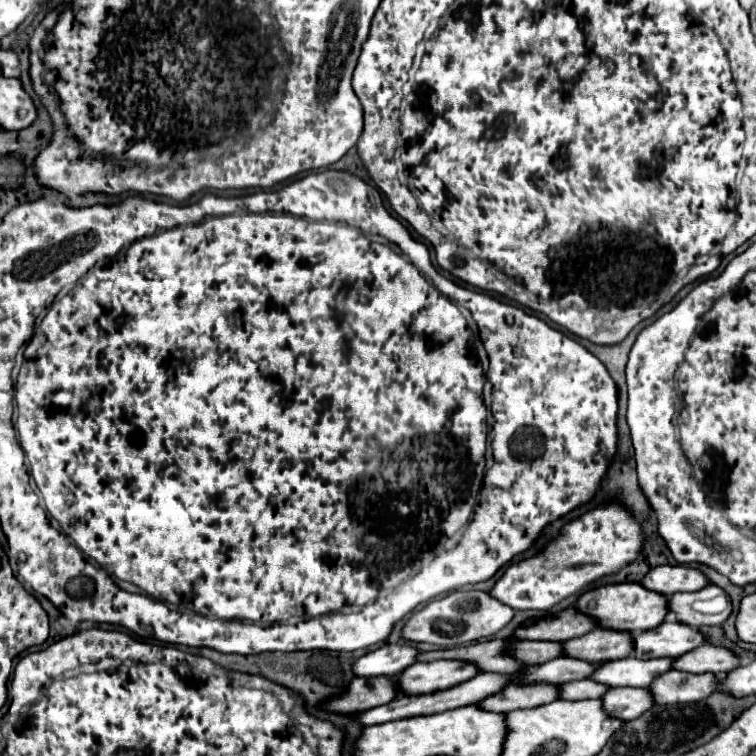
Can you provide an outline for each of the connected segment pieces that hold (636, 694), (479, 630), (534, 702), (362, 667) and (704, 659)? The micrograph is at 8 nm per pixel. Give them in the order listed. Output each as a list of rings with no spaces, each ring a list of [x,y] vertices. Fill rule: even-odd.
[[[608,688],[600,700],[604,712],[618,720],[634,720],[654,706],[646,688]]]
[[[456,590],[444,598],[428,602],[422,610],[414,612],[402,626],[402,638],[410,642],[426,642],[442,648],[454,648],[496,634],[512,620],[512,616],[512,608],[500,604],[498,600],[492,600],[486,592]]]
[[[508,684],[508,688],[476,702],[478,708],[486,712],[496,712],[496,714],[508,714],[512,710],[522,710],[522,708],[536,708],[540,704],[548,704],[556,700],[558,686],[554,684],[536,684],[536,688],[524,688],[516,684]]]
[[[400,644],[382,646],[352,662],[352,672],[354,676],[362,676],[362,678],[372,678],[372,676],[394,678],[404,668],[416,662],[416,654],[418,650],[410,646],[400,646]]]
[[[702,644],[700,648],[694,648],[678,658],[672,660],[672,670],[690,672],[690,674],[724,674],[738,666],[738,658],[726,650],[712,644]]]

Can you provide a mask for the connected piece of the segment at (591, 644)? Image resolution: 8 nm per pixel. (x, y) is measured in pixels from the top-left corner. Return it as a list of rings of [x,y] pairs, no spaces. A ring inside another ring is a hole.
[[[596,628],[580,638],[562,642],[562,654],[590,664],[618,660],[622,656],[632,654],[632,636],[628,632],[612,632]]]

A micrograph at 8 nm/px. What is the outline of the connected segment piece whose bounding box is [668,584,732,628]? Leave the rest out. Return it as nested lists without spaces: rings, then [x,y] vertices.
[[[708,584],[708,588],[702,588],[698,592],[682,592],[682,594],[672,594],[668,600],[668,610],[674,614],[676,622],[698,628],[698,626],[718,626],[722,624],[732,608],[728,606],[726,610],[718,612],[718,614],[700,614],[696,610],[692,610],[692,602],[694,600],[702,600],[702,598],[716,598],[716,596],[726,596],[726,592],[714,584]]]

